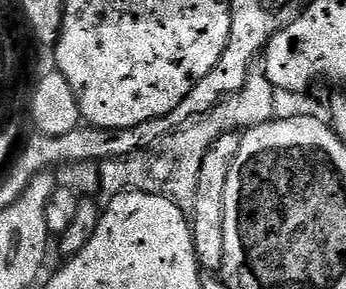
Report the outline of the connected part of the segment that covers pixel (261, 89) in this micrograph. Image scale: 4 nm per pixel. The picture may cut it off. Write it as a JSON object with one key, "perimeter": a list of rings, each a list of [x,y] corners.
{"perimeter":[[[254,67],[248,76],[244,87],[236,91],[228,99],[224,99],[212,107],[203,117],[189,121],[180,129],[174,129],[172,135],[164,135],[160,143],[152,143],[144,151],[136,151],[132,155],[113,157],[101,162],[98,169],[98,189],[103,198],[109,199],[121,193],[151,193],[160,195],[187,215],[196,207],[196,183],[200,179],[200,163],[204,163],[204,155],[208,155],[208,147],[220,139],[220,135],[237,133],[255,129],[264,123],[275,120],[274,84],[268,79],[265,68]]]}

